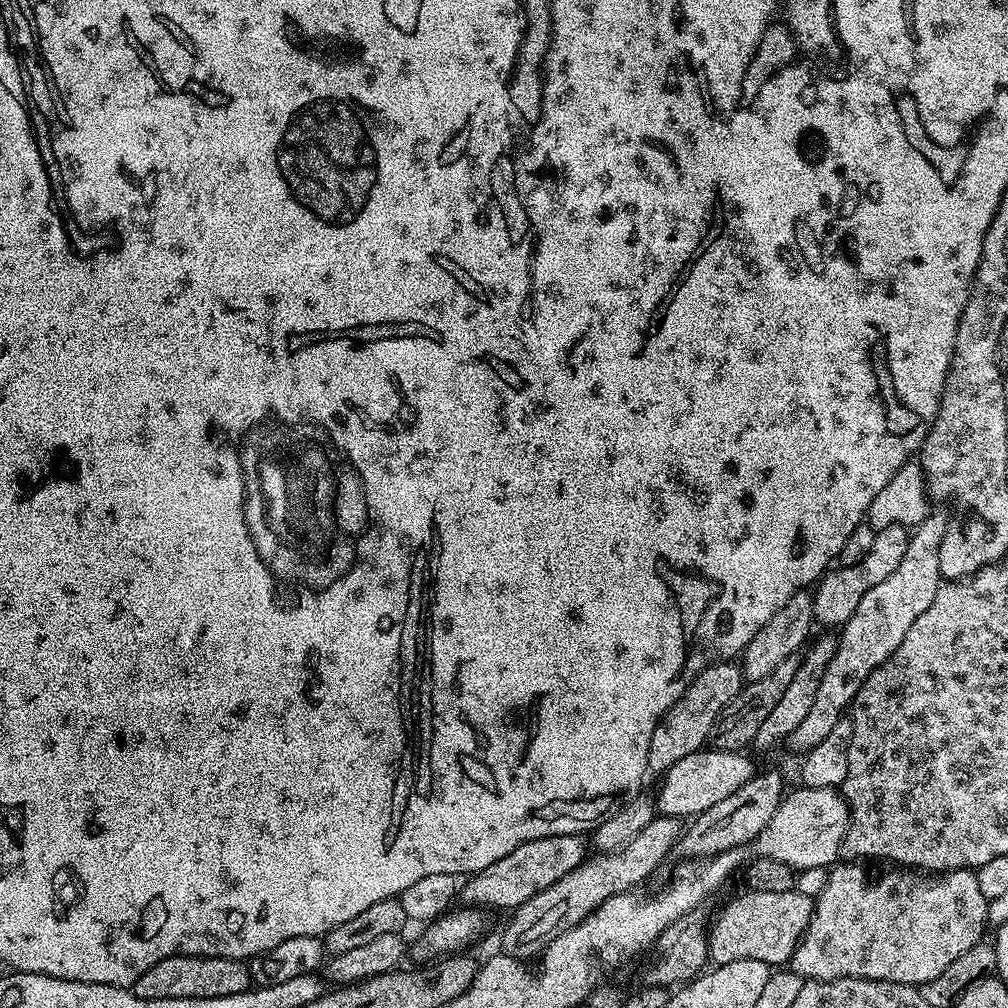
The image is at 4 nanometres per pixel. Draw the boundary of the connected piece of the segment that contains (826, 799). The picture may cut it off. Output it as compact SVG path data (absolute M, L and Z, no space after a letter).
M796 786L780 801L780 808L770 818L754 841L761 856L782 862L793 870L828 868L837 863L840 847L848 829L848 802L834 788Z

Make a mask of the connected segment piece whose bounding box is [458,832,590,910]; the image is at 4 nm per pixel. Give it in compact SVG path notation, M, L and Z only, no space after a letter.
M571 832L531 840L510 850L506 858L490 862L490 866L486 866L480 872L471 873L463 881L458 897L459 903L464 906L475 906L481 910L489 910L488 908L514 910L522 906L522 902L530 902L534 894L554 886L554 882L566 878L566 874L570 874L585 863L590 852L590 844L589 841L587 844L584 838L583 835Z

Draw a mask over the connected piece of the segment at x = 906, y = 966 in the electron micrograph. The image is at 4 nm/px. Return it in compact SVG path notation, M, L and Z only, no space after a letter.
M840 862L829 871L826 886L814 898L812 917L804 931L804 937L798 942L790 961L791 971L797 972L805 980L837 980L838 978L866 978L867 980L881 980L882 982L898 982L899 984L911 984L919 986L930 982L930 978L938 978L958 954L970 950L970 946L981 943L984 928L989 927L988 923L988 899L982 894L982 889L978 887L978 878L975 871L967 868L960 868L956 872L946 872L933 875L932 880L923 880L923 875L909 874L904 870L892 870L889 876L880 876L877 880L868 880L866 873L860 869L861 865L856 862Z

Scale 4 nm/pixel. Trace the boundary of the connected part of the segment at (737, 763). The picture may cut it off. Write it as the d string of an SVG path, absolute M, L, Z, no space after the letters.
M701 750L694 754L686 754L686 758L674 762L670 770L663 773L664 785L654 795L654 804L659 815L675 816L677 818L695 818L700 816L710 806L722 802L722 798L730 798L734 790L746 786L758 768L752 765L752 760L743 751L717 752L715 750Z

